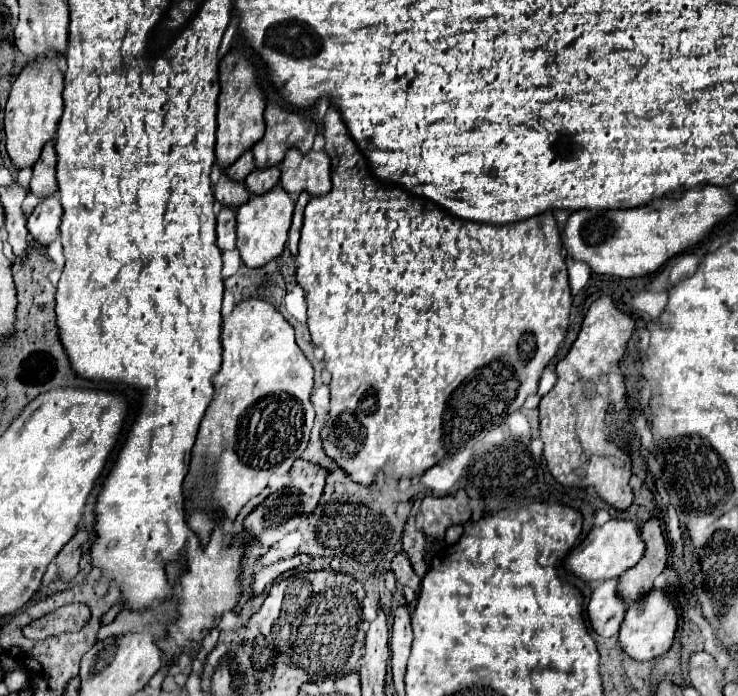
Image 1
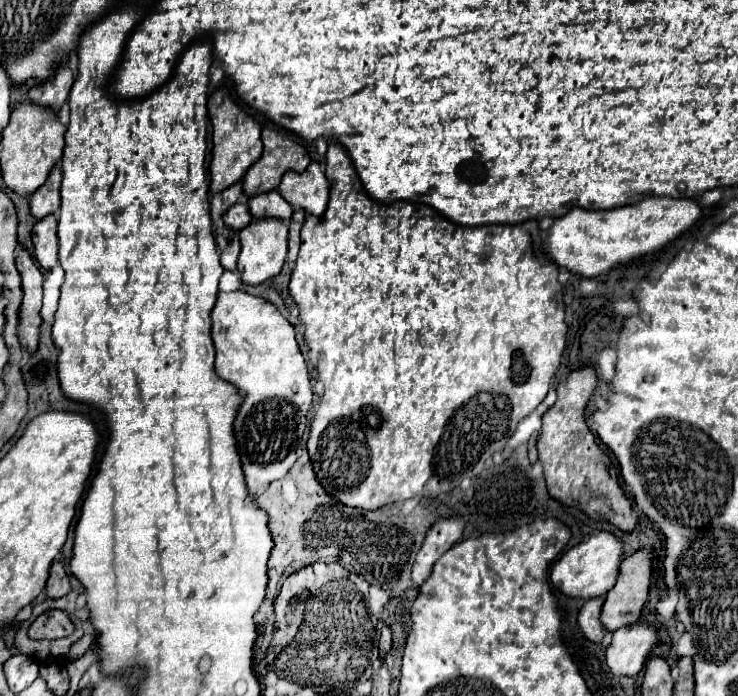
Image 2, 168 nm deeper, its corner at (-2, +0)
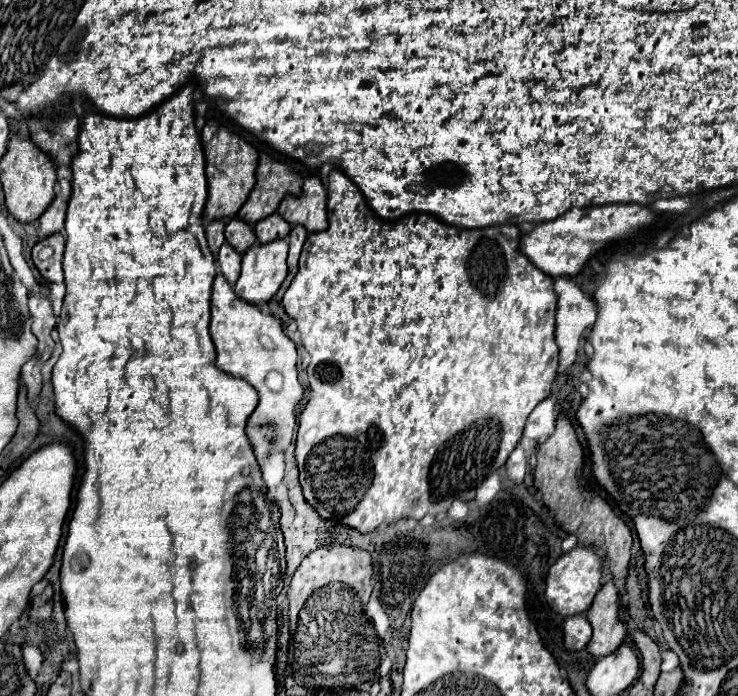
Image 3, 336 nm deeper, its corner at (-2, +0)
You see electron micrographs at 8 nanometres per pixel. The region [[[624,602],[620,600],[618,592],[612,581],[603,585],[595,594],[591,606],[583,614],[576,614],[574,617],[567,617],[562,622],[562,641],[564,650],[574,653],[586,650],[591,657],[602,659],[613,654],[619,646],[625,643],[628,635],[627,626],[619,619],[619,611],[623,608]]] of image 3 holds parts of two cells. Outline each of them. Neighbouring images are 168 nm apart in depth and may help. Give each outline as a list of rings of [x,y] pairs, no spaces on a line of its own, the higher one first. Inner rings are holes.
[[[612,581],[603,585],[595,594],[591,606],[584,612],[591,624],[591,639],[585,650],[591,657],[602,659],[613,654],[625,643],[627,626],[619,619],[619,611],[624,602],[620,600]]]
[[[585,614],[567,617],[562,622],[562,641],[564,650],[574,653],[584,650],[591,639],[592,628]]]

